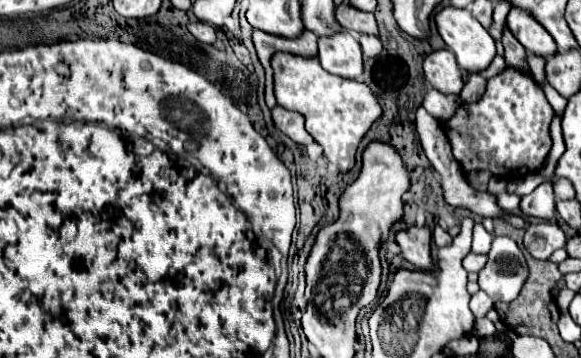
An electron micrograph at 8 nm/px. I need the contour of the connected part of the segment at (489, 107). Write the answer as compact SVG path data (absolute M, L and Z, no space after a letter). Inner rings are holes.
M506 68L502 74L488 80L480 100L462 104L442 126L464 176L474 170L488 170L492 176L504 180L518 180L542 170L552 148L552 138L548 134L552 116L554 110L540 86L524 72Z

